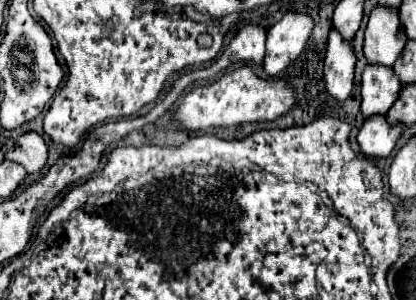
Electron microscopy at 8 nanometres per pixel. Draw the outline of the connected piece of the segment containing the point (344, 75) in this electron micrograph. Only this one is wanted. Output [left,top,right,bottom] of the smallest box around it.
[323,29,355,101]

